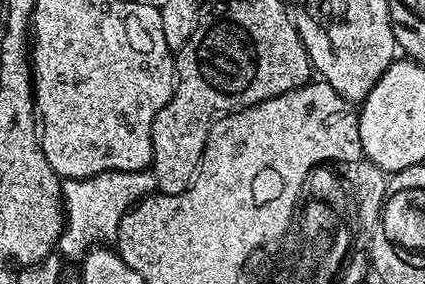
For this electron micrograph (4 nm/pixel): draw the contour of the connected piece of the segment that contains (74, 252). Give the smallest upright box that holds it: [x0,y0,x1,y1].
[57,170,156,262]

